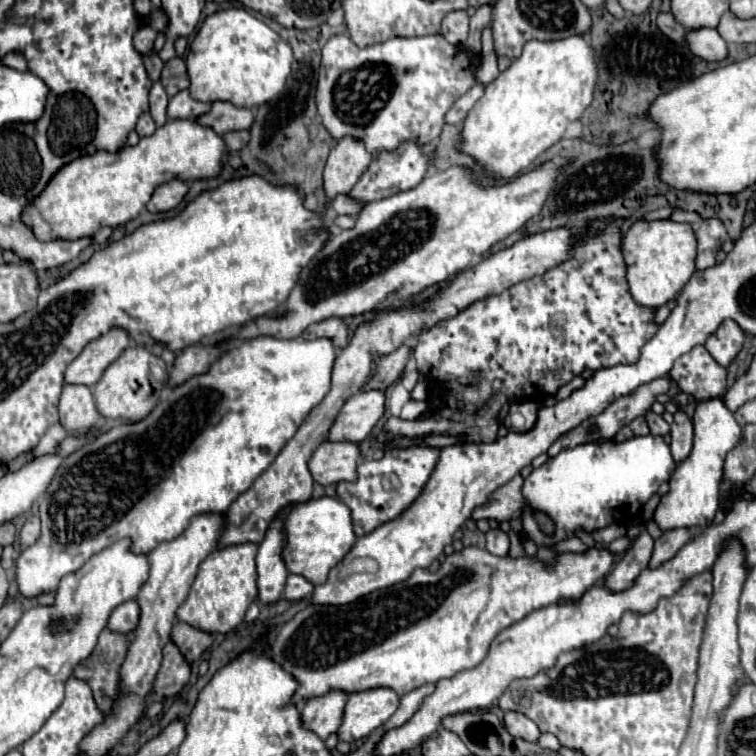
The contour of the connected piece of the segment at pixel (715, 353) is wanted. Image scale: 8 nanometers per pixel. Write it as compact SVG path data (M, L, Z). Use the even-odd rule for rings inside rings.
M725 323L725 327L717 331L717 335L711 335L707 339L705 347L721 367L729 367L731 361L741 351L743 341L745 341L745 333L735 323Z

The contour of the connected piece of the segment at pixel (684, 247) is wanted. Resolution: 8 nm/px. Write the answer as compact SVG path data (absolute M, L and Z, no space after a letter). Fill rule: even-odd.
M637 219L623 235L623 257L633 299L645 307L657 309L673 299L695 273L697 237L689 223L677 223L671 219Z

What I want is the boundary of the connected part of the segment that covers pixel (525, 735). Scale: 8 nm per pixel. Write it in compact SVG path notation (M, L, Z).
M507 711L505 713L505 727L511 735L521 737L525 741L537 741L539 739L539 727L529 717L525 717L523 713Z

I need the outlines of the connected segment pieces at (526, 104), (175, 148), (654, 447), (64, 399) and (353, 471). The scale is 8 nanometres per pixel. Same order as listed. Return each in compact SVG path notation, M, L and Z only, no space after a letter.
M571 35L559 41L527 41L523 53L495 81L487 85L485 95L469 111L461 129L461 151L473 155L473 159L485 169L485 175L489 177L509 179L519 175L543 151L547 151L553 143L561 141L569 123L583 115L583 111L593 101L595 83L597 57L595 49L587 45L587 39L583 35Z
M175 119L167 121L163 127L159 127L151 137L141 137L141 141L135 147L125 147L119 153L107 153L97 151L93 155L83 155L61 167L47 187L31 199L23 213L21 221L25 227L33 231L33 235L39 241L53 241L53 239L65 239L65 241L77 241L83 237L91 237L101 227L117 227L131 219L135 219L141 209L151 199L151 193L159 183L165 183L169 179L205 179L205 177L217 177L221 171L221 157L225 151L225 141L209 127L201 127L197 121L189 119Z
M657 435L633 437L623 443L585 443L585 447L565 449L557 457L547 459L539 469L533 469L525 479L523 491L529 507L537 507L537 511L543 511L555 523L555 531L547 535L539 529L533 511L529 511L529 515L523 515L527 537L549 547L555 541L573 537L579 527L591 533L597 527L605 527L605 523L631 519L641 513L641 507L657 493L659 485L669 481L675 467L677 463L671 457L669 445Z
M65 383L59 401L61 425L69 431L85 431L85 427L95 427L99 423L99 411L95 407L91 389L87 385Z
M349 441L321 443L311 461L309 471L313 479L321 485L331 485L339 481L355 481L357 479L357 459L359 459L359 445Z

